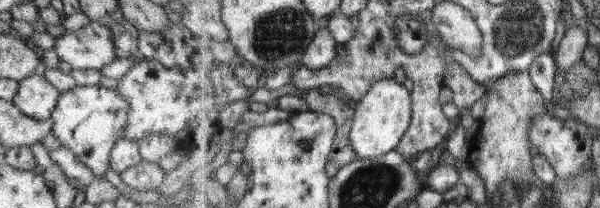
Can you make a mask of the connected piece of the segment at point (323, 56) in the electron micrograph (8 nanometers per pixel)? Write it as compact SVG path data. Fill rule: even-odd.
M329 24L324 26L319 30L317 37L310 45L303 63L317 71L325 69L333 60L338 58L340 43L331 26Z

